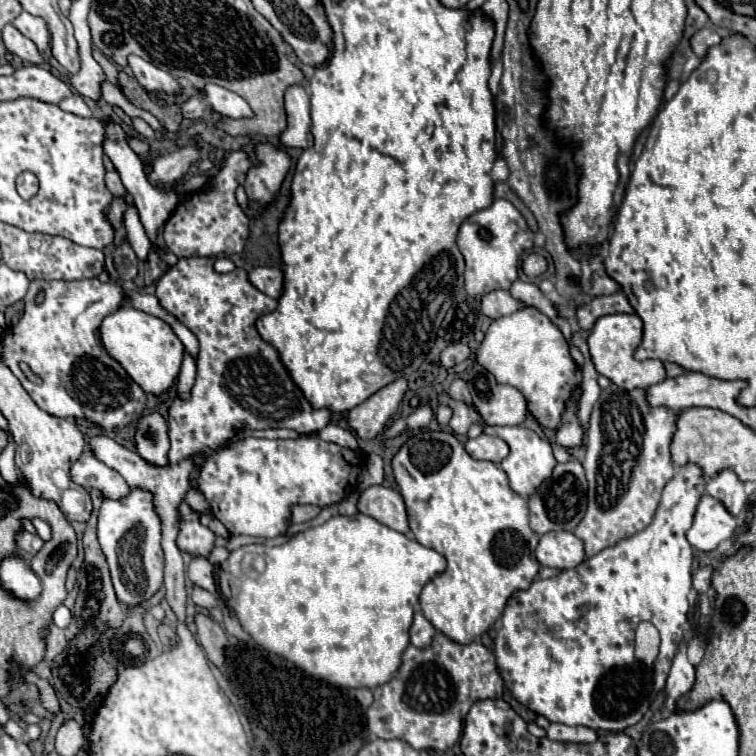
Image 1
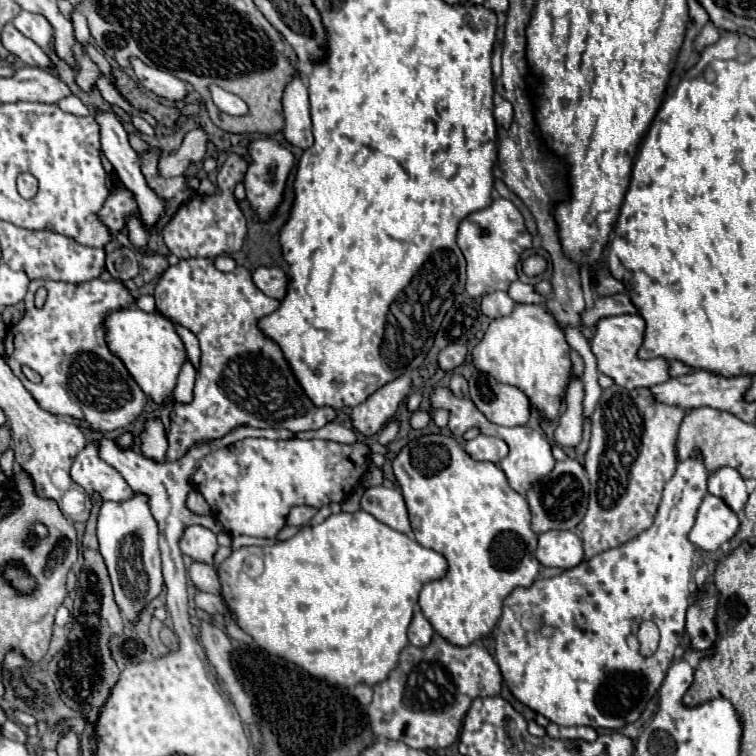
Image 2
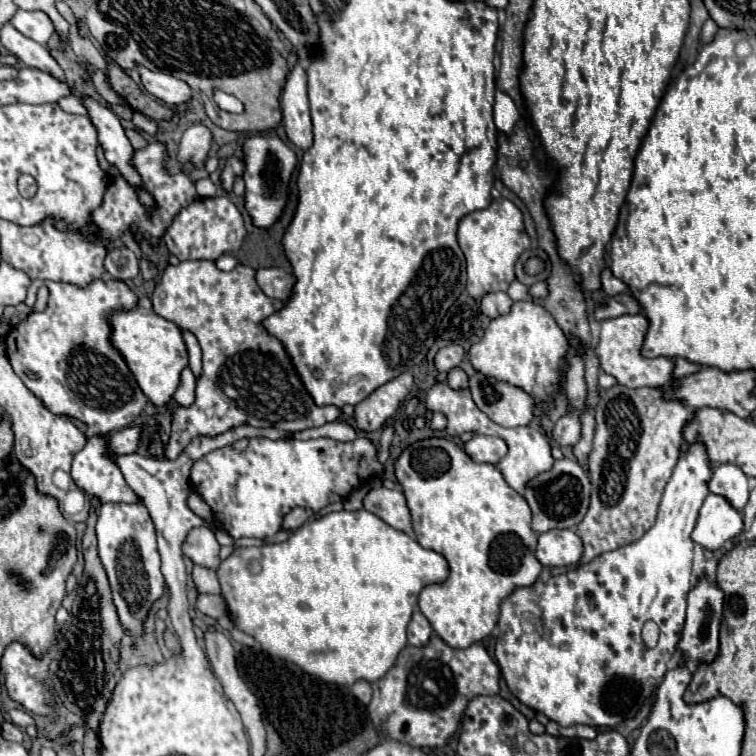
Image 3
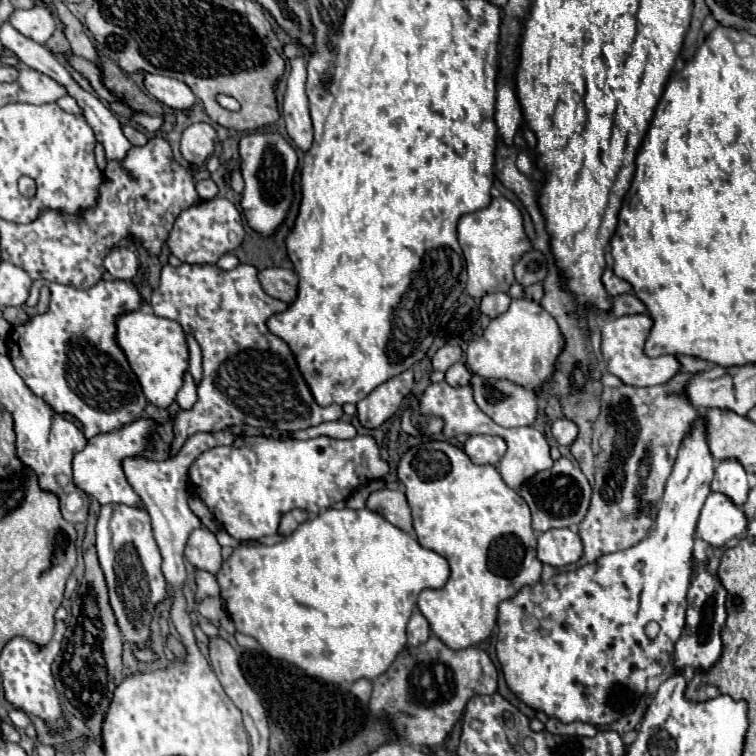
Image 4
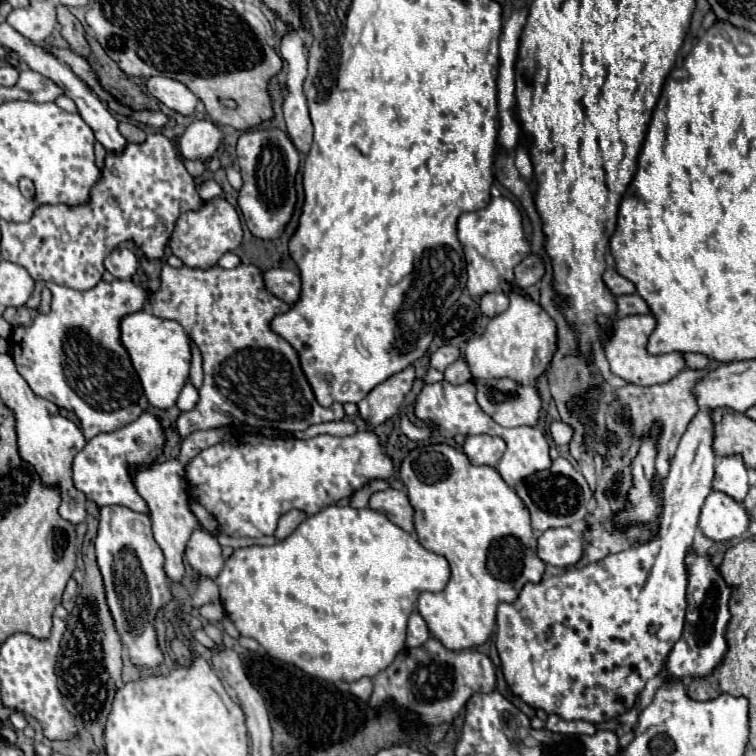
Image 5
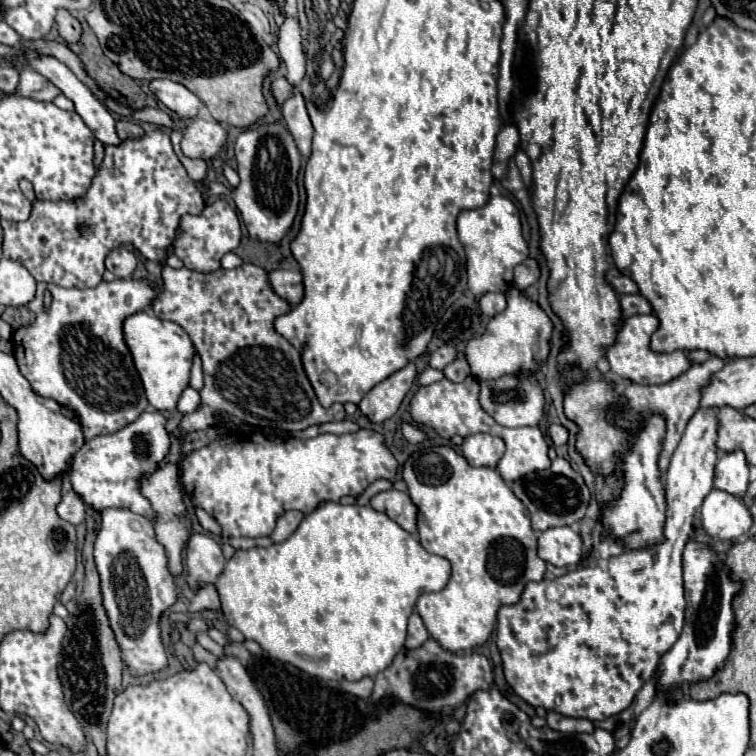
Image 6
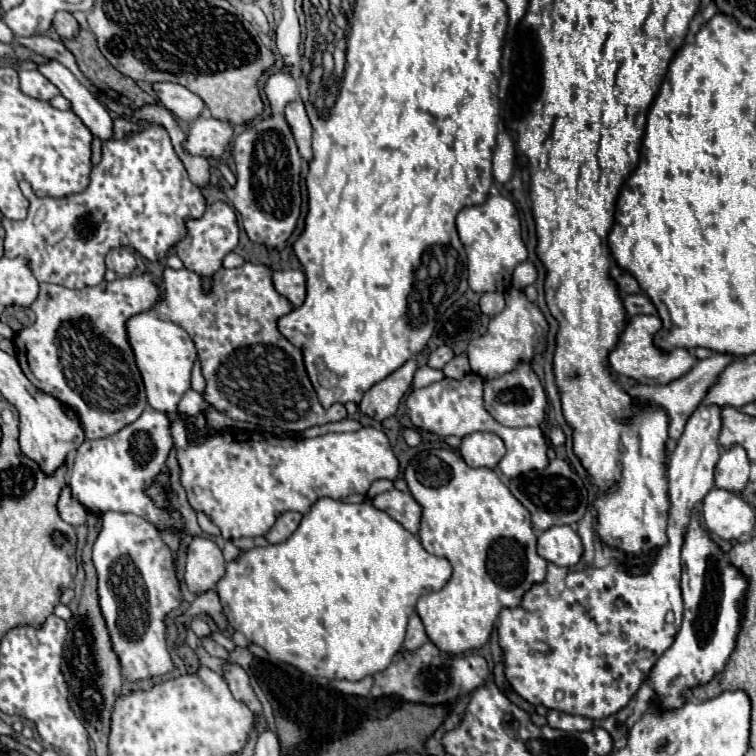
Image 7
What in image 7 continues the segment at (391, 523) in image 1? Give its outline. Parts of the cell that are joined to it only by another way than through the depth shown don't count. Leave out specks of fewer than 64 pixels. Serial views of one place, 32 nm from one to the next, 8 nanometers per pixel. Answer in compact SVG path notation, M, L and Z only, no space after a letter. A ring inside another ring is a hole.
M390 490L378 494L372 504L378 510L388 512L394 520L398 520L406 530L412 534L418 534L420 530L420 518L422 518L422 508L420 504L412 498L410 492L400 492L400 490Z

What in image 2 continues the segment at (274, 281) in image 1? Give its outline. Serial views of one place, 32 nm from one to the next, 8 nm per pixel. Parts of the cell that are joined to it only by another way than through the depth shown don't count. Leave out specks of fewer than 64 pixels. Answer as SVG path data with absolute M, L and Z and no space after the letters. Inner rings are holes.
M258 268L252 274L254 284L270 298L282 300L288 290L288 274L282 268Z

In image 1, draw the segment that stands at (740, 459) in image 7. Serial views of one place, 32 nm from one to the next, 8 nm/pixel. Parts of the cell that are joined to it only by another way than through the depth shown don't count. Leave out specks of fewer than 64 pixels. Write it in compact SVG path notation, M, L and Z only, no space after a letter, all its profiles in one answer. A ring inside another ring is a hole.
M720 470L714 478L706 482L706 492L714 498L718 498L730 514L738 516L748 502L748 496L744 492L744 482L736 476L734 470Z

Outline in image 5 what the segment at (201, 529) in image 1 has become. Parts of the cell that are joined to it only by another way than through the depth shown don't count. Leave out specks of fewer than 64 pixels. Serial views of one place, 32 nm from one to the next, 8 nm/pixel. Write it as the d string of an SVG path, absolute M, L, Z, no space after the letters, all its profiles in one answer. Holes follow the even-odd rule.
M194 530L188 546L186 546L186 560L192 566L196 576L216 578L224 566L222 550L218 540L206 530Z

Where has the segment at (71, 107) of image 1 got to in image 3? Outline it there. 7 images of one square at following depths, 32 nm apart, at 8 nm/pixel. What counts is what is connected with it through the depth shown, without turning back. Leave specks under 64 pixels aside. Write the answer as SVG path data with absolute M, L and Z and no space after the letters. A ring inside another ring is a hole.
M64 96L58 100L58 106L64 110L64 112L70 112L70 114L86 114L84 106L80 106L80 100L76 96Z

